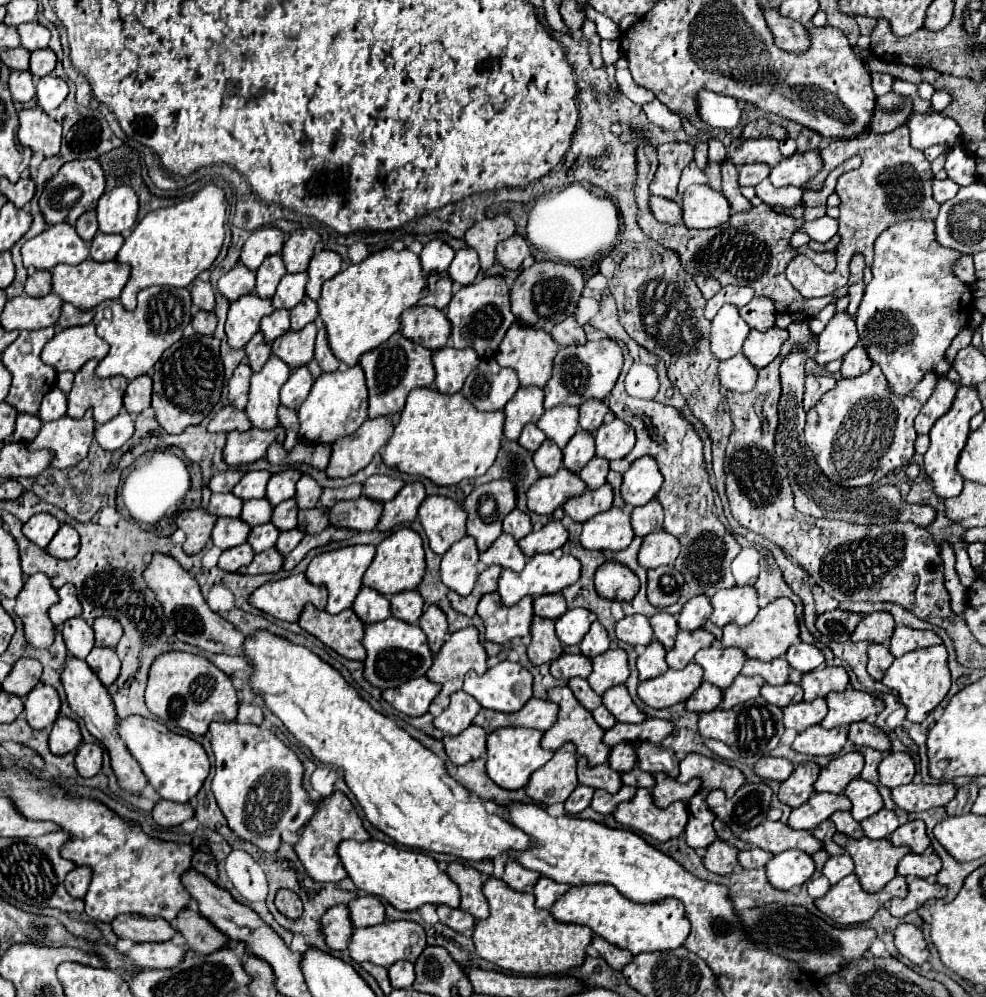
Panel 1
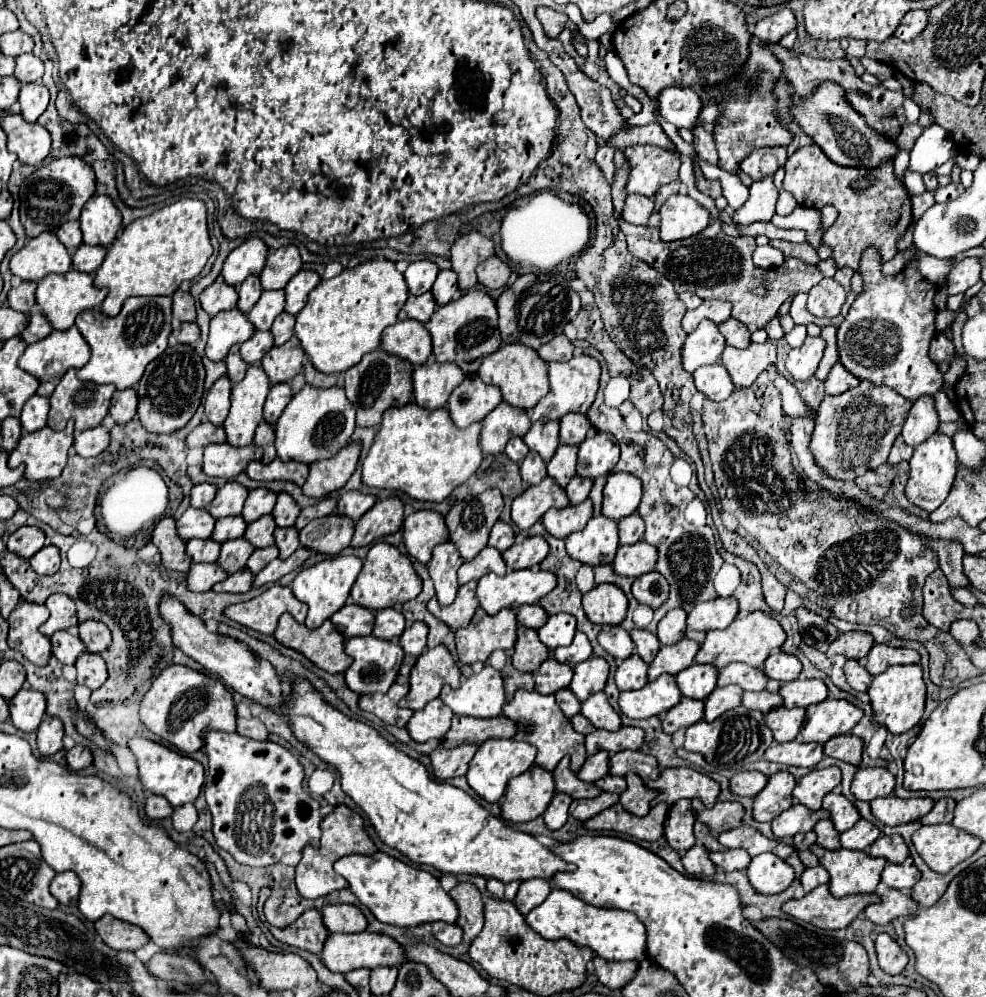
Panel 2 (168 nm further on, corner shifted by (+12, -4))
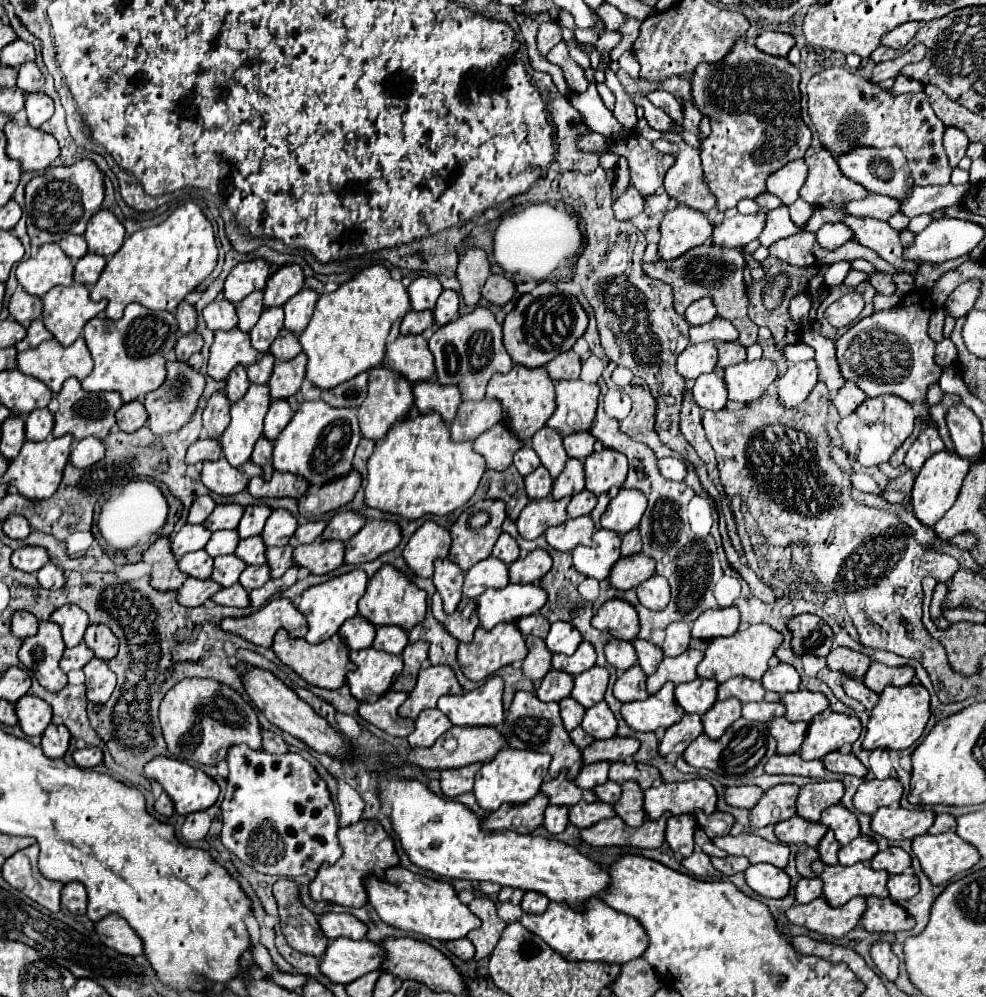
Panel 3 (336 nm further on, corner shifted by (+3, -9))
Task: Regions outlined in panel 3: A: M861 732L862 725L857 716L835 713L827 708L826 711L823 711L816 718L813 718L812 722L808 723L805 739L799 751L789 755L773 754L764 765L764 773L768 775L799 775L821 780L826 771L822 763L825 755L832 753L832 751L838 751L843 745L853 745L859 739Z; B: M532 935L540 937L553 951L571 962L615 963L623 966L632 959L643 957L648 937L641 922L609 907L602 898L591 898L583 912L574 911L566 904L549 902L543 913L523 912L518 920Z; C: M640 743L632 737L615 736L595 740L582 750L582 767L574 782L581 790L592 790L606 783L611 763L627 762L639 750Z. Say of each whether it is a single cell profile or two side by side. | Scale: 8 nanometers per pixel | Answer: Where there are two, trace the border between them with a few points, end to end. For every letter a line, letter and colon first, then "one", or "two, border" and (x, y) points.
A: two, border (798, 752), (803, 759), (821, 760)
B: one
C: two, border (611, 762), (609, 760), (600, 760), (582, 764)

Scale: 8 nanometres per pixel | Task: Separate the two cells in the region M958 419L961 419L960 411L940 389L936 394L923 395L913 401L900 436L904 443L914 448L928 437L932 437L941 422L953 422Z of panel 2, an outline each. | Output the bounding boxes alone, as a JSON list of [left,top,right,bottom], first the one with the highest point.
[[933,390,961,422],[901,395,941,448]]

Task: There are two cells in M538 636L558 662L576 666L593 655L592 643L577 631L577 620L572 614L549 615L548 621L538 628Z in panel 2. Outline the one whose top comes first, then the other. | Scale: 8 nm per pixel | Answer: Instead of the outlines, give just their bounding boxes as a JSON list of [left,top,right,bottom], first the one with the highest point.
[[538,613,576,651],[553,631,593,666]]

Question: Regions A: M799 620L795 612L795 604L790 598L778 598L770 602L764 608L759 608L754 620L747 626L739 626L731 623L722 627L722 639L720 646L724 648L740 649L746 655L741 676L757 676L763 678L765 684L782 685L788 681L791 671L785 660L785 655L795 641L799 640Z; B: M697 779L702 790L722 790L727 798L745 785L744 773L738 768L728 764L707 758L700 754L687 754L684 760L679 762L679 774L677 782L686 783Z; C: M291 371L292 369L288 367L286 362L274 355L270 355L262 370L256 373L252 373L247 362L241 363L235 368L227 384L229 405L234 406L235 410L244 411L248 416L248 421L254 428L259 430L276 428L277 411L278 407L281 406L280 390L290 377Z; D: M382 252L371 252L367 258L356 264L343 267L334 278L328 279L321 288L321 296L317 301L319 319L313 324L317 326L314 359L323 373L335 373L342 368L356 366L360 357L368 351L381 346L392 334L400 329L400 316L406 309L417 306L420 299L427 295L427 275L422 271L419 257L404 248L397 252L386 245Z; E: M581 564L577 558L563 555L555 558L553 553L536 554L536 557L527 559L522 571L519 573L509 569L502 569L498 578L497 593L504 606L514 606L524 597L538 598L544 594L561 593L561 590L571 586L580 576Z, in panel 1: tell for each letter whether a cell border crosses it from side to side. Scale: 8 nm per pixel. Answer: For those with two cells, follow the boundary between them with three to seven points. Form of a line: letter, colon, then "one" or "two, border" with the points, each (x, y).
A: two, border (784, 657), (775, 657), (770, 661), (752, 657), (747, 658)
B: one
C: two, border (253, 373), (249, 378), (247, 401), (244, 410)
D: two, border (320, 319), (325, 330), (327, 346), (342, 365)
E: one

